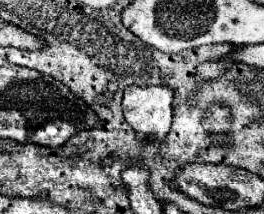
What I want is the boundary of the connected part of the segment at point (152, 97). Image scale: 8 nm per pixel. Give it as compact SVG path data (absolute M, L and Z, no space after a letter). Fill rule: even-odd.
M128 86L122 98L126 122L140 136L162 140L172 124L174 92L166 86Z

